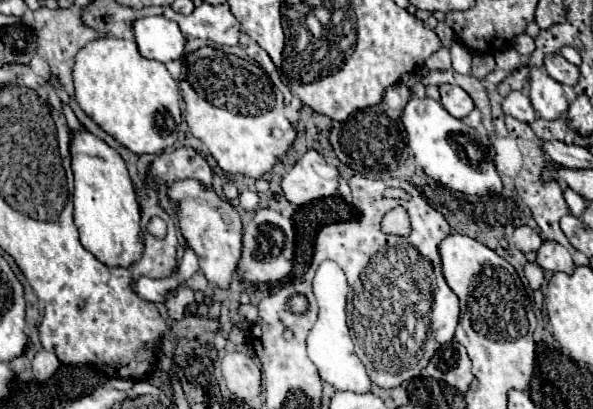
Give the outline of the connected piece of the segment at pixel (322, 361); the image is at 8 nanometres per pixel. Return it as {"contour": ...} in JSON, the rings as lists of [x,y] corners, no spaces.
{"contour":[[[326,260],[318,266],[314,276],[314,294],[318,300],[318,320],[310,330],[308,338],[308,354],[314,366],[320,372],[320,378],[328,384],[332,384],[336,390],[350,390],[350,392],[370,392],[372,382],[366,374],[364,364],[354,352],[354,342],[346,324],[346,296],[350,292],[350,286],[346,282],[346,276],[338,264],[332,260]]]}

